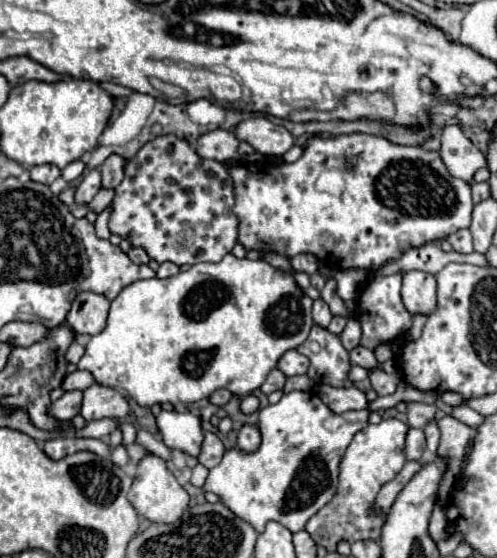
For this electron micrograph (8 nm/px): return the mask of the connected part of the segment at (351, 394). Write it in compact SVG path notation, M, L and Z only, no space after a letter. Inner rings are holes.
M321 385L319 397L335 413L345 413L345 411L367 407L365 393L359 391L357 387L335 387L333 389L331 385Z

